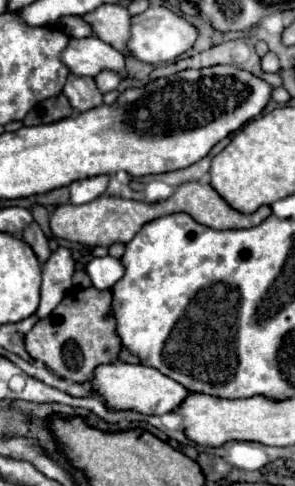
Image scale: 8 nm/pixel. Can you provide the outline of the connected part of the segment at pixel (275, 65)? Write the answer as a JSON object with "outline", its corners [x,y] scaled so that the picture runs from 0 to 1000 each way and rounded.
{"outline":[[[905,107],[885,119],[885,144],[892,148],[939,148],[946,144],[946,119],[925,107]]]}

